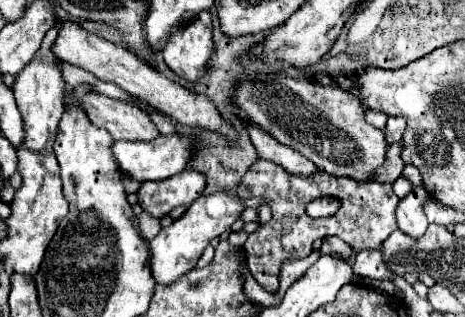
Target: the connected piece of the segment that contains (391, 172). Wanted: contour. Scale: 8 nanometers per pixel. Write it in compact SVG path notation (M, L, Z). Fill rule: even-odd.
M400 143L388 145L388 149L386 149L386 161L382 163L382 167L378 167L378 171L374 171L374 181L394 183L402 175L404 161L400 157L400 151L402 151Z

